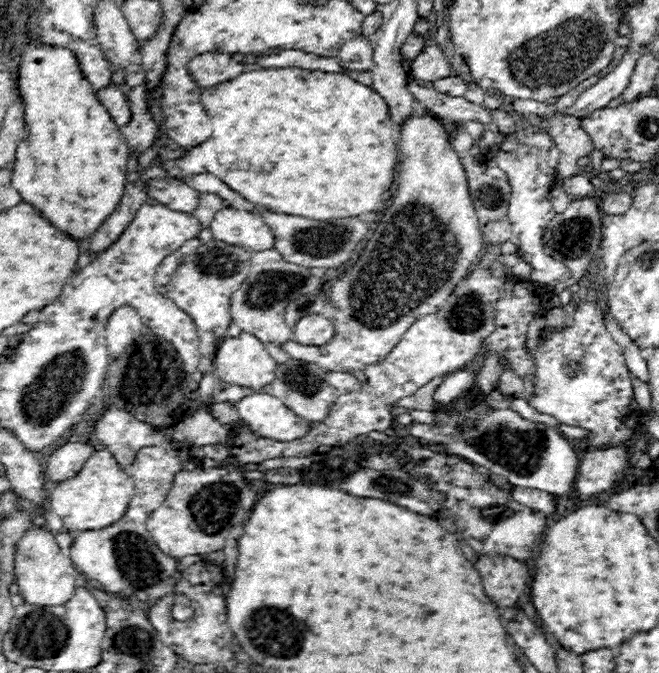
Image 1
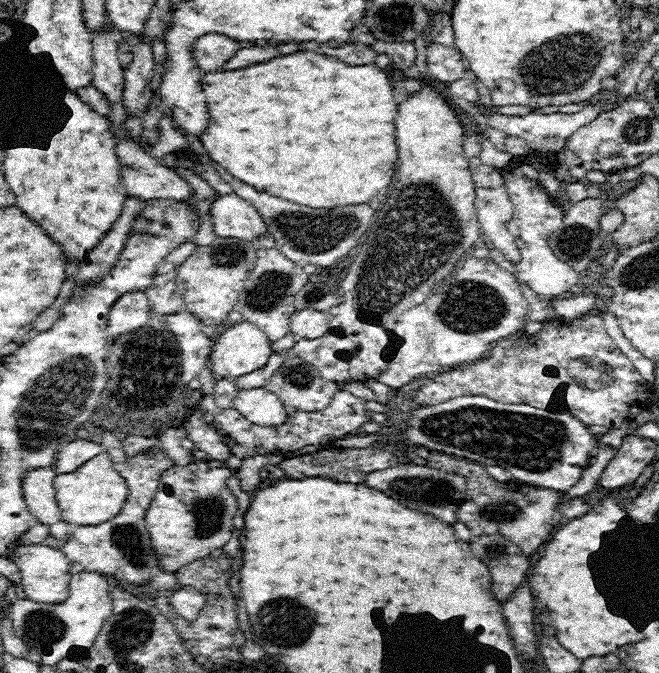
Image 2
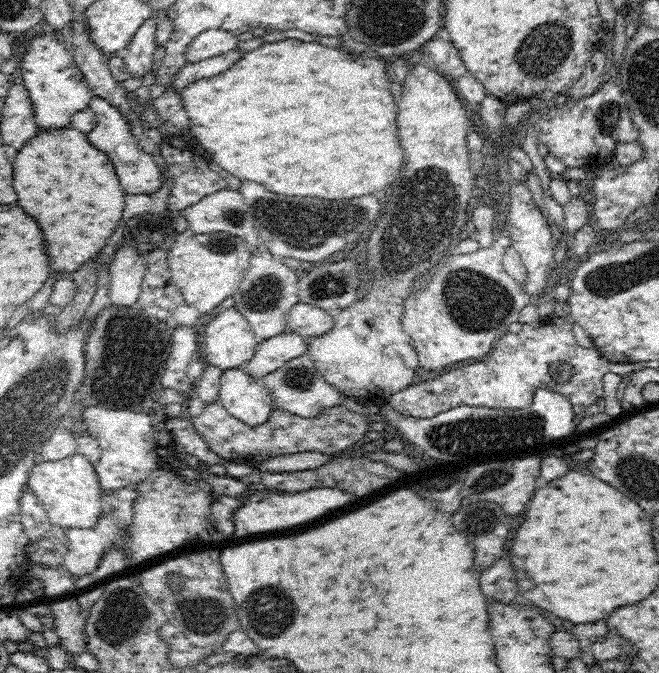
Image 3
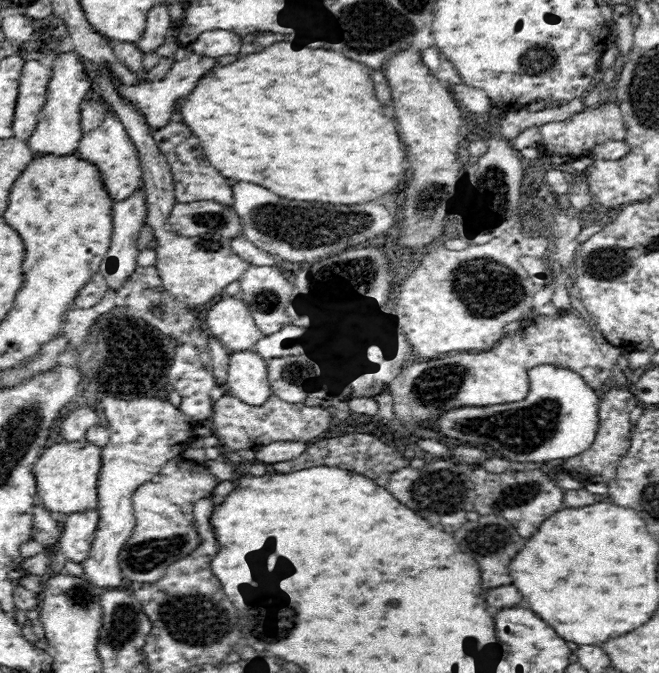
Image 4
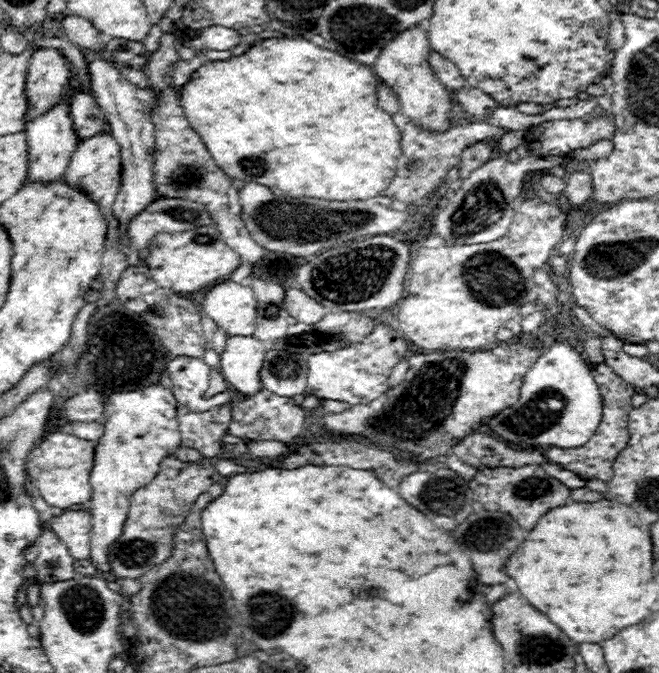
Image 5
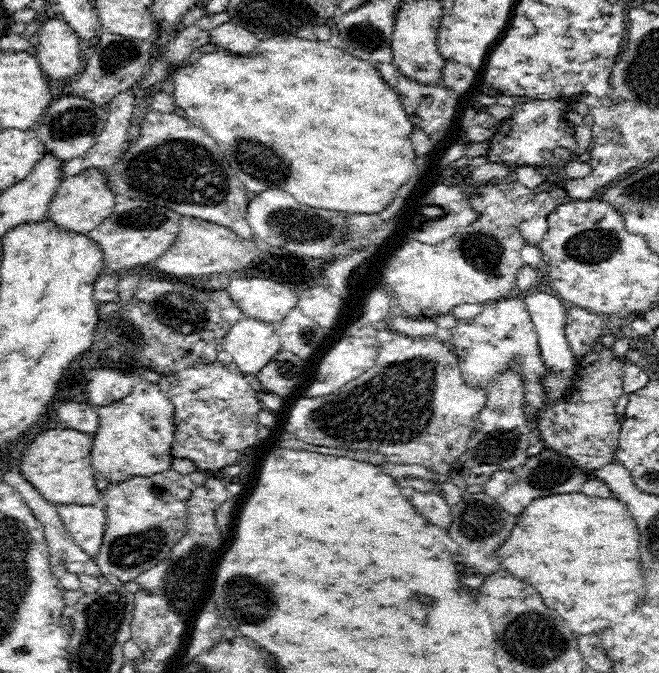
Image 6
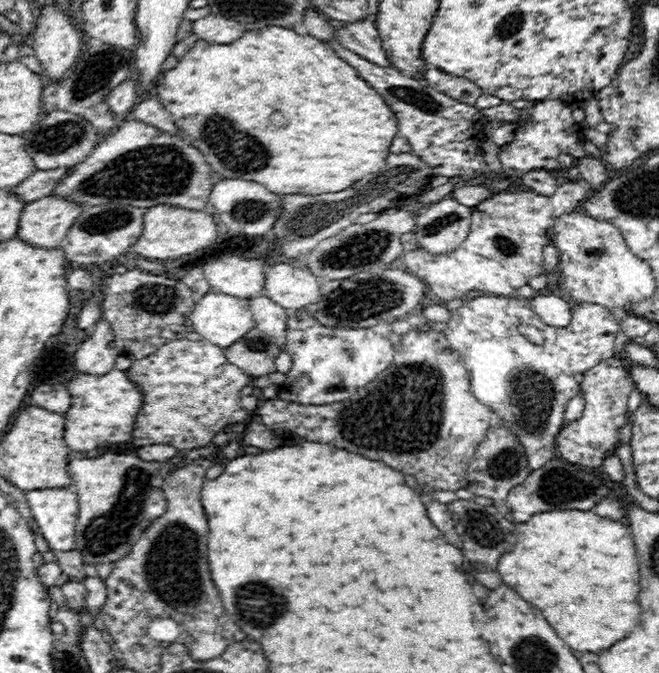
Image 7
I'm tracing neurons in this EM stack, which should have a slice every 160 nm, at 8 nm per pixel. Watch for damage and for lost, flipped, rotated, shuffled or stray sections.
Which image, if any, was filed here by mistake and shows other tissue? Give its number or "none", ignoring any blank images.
none

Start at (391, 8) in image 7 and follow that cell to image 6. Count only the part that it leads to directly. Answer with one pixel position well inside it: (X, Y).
(414, 52)

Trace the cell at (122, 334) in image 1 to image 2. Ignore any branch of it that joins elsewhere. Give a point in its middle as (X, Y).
(131, 313)

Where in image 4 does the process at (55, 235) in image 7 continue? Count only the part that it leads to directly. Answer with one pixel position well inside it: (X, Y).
(110, 146)

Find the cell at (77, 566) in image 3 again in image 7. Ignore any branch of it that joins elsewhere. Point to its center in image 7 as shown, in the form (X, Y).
(55, 514)

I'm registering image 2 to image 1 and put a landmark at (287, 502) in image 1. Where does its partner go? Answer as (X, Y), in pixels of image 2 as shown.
(289, 500)

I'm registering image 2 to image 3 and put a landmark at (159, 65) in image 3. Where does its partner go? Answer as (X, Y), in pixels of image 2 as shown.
(165, 52)

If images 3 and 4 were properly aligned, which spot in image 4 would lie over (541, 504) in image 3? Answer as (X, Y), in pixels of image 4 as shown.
(554, 533)

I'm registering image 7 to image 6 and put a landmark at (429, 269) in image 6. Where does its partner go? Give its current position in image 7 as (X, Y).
(447, 265)

